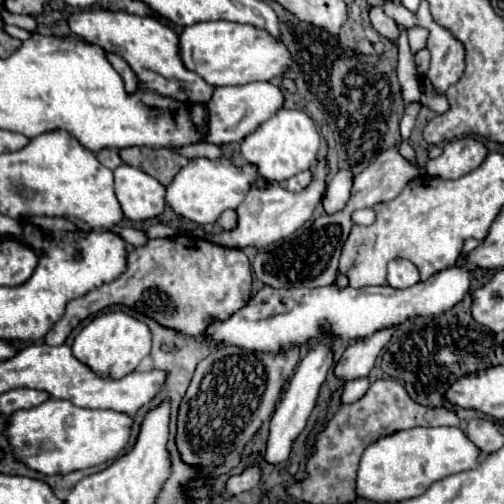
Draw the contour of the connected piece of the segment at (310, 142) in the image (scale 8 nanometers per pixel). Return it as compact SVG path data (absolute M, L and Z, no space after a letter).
M282 108L276 116L266 120L256 132L246 136L240 144L240 152L246 162L256 164L260 176L268 182L284 182L304 170L308 170L316 162L316 152L320 144L320 134L312 122L312 118L302 110L286 110Z

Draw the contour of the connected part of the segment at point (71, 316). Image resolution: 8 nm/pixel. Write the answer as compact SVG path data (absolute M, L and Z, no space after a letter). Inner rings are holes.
M176 236L176 238L156 238L148 244L130 250L126 272L100 288L88 292L82 298L72 300L66 306L62 320L46 334L44 342L48 346L64 344L66 336L82 320L98 314L106 306L126 304L138 312L158 320L162 326L176 328L192 338L200 338L212 320L228 318L240 310L252 294L252 272L246 254L240 248L226 248L212 244L204 238Z

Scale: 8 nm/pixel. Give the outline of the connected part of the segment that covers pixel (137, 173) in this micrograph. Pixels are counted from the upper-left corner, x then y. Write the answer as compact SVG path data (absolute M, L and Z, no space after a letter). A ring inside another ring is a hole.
M122 164L114 170L116 196L122 212L130 220L158 218L166 208L166 188L140 168Z

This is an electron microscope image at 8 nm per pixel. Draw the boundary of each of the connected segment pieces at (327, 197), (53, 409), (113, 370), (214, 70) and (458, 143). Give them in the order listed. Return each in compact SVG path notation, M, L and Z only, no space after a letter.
M338 170L336 176L330 180L326 194L324 194L324 210L326 214L334 214L338 210L342 210L350 198L350 188L352 188L352 180L354 176L350 174L350 170Z
M48 398L44 404L18 410L8 418L10 450L32 470L42 474L68 474L82 468L92 468L116 458L130 440L132 416L116 410L78 408L70 400Z
M106 312L94 316L92 322L80 330L80 334L74 338L72 352L80 362L88 364L94 372L110 378L120 378L138 368L140 360L150 354L150 344L152 332L144 322L132 318L126 312Z
M198 22L182 30L180 56L188 70L198 72L212 86L240 86L256 80L272 80L284 76L292 66L292 52L272 34L238 22Z
M462 138L448 142L442 156L426 164L426 174L440 176L444 180L456 180L472 170L476 170L486 158L486 148L474 138Z

